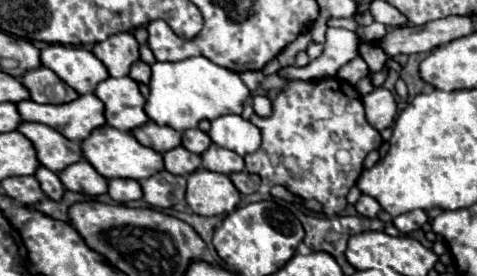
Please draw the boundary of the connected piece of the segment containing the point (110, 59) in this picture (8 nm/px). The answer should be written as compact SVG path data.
M130 32L112 34L108 40L94 44L92 54L106 66L110 76L128 76L130 66L140 58L138 42Z

